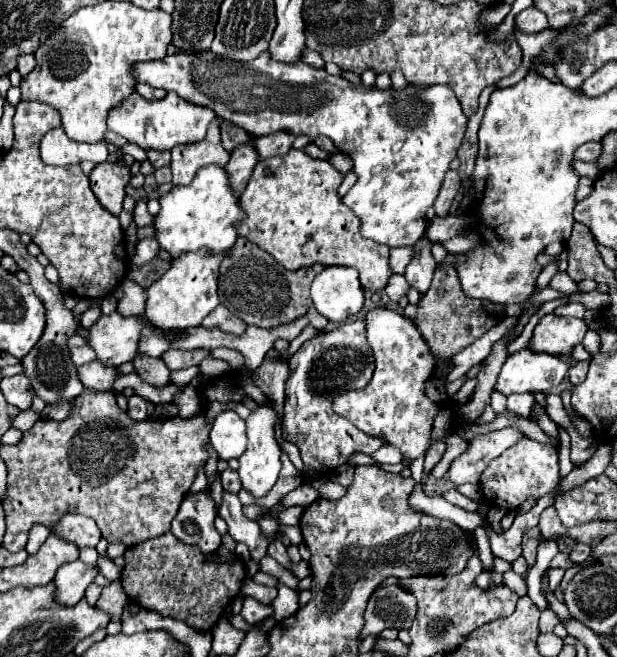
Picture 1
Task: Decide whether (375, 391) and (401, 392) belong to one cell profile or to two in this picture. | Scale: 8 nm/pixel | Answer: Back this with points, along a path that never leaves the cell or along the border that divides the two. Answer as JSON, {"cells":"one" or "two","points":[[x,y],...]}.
{"cells":"one","points":[[389,387]]}

